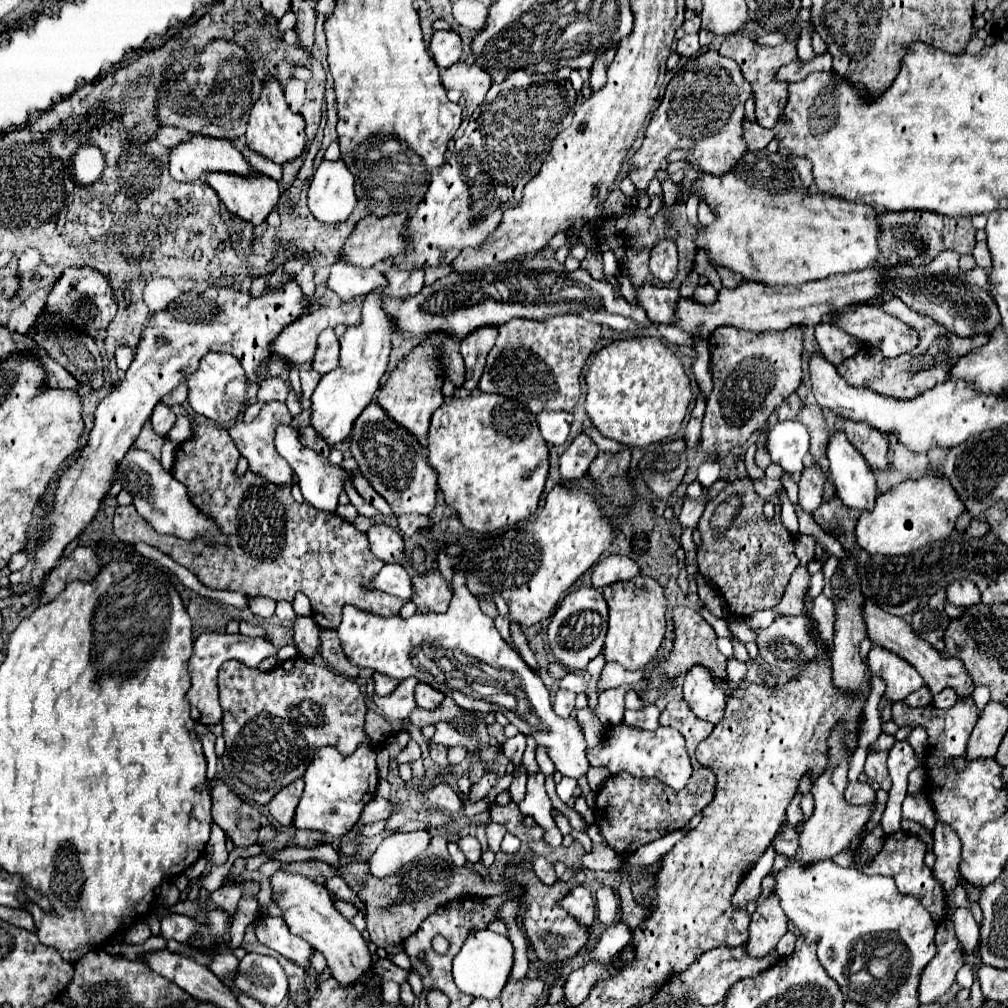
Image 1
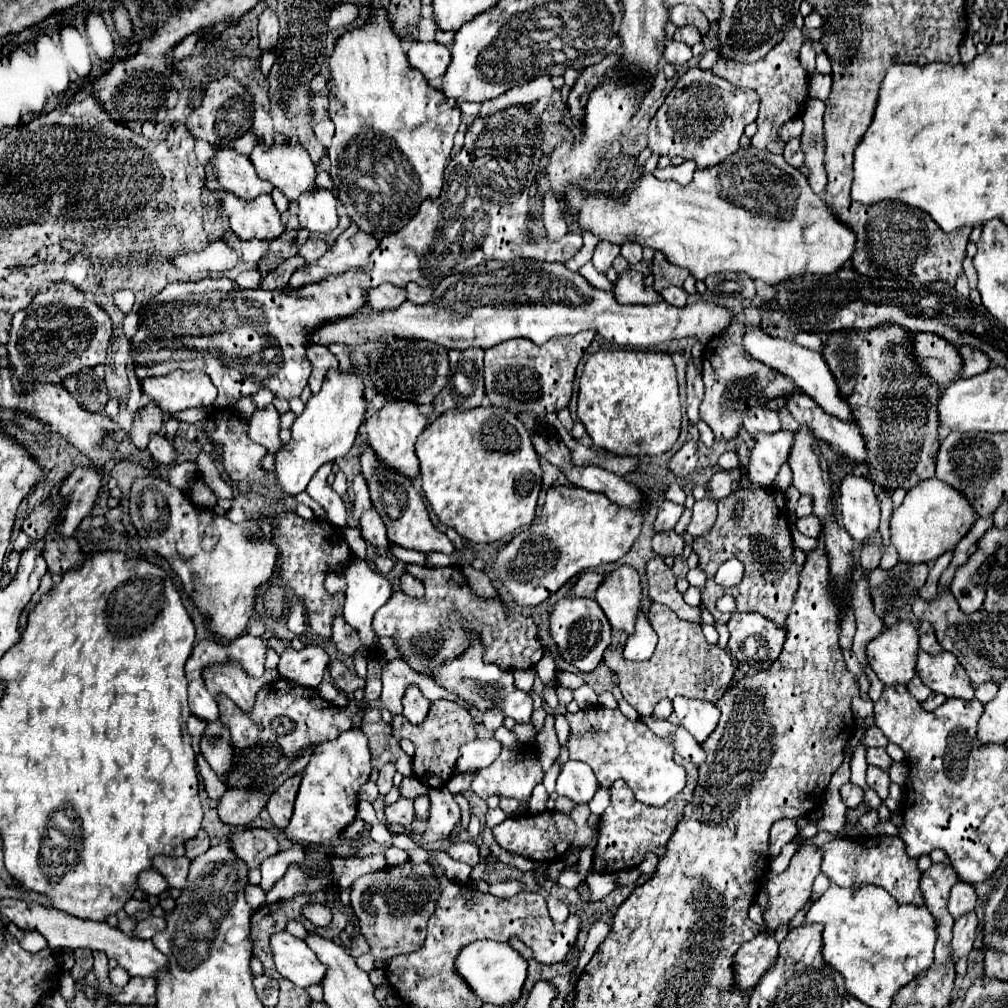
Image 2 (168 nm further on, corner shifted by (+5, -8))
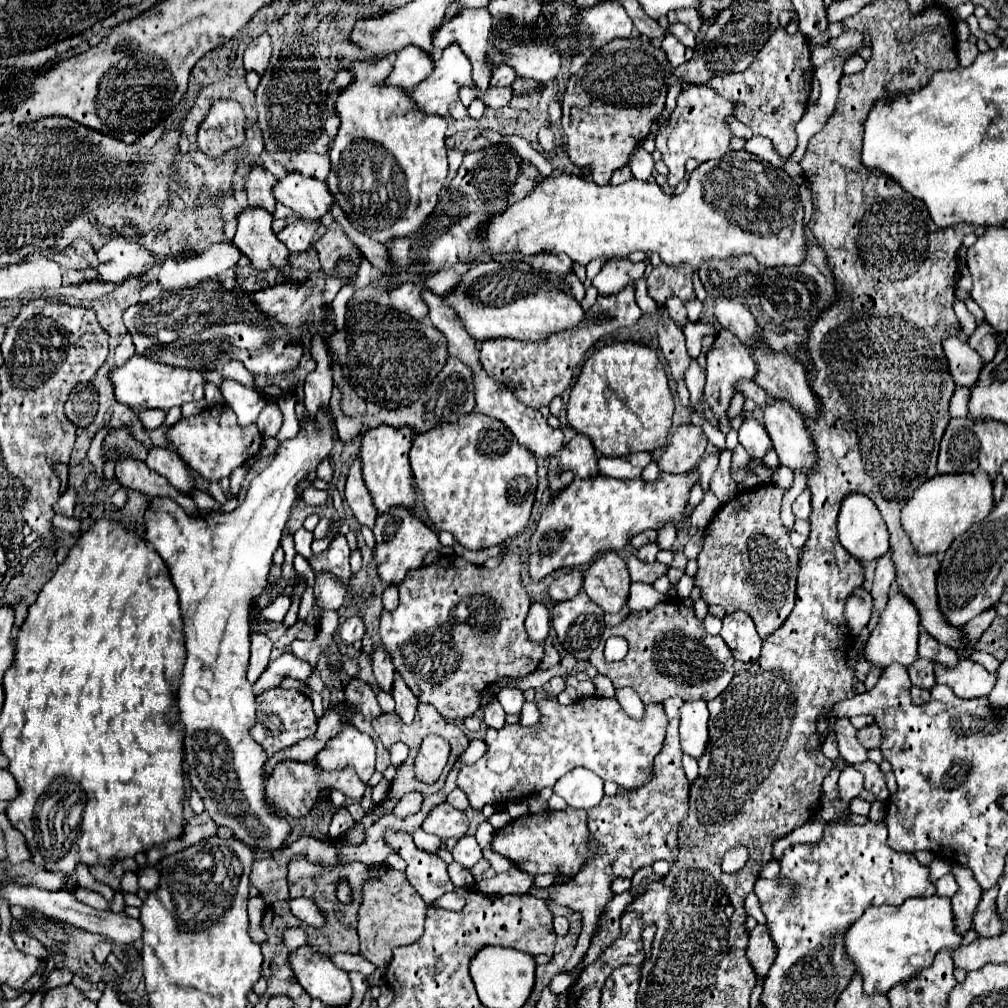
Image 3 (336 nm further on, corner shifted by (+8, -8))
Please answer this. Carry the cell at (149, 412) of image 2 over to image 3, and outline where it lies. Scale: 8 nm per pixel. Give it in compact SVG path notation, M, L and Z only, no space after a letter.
M117 430L117 432L111 432L105 436L103 440L103 456L107 456L107 452L111 450L117 450L121 456L129 454L131 458L137 458L137 460L145 460L147 458L147 448L143 444L139 444L135 438L131 438L131 434L127 430Z

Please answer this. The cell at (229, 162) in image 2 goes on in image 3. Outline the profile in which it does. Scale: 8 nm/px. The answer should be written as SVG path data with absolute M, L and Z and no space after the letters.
M253 166L251 172L245 176L245 186L247 186L247 196L249 204L253 208L265 208L267 212L275 212L275 196L273 196L273 186L275 186L275 176L267 172L261 166Z

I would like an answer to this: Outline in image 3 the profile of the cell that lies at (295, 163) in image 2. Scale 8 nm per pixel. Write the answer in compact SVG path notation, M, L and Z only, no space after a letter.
M289 172L285 178L281 178L275 184L273 194L277 202L285 204L299 218L305 220L323 218L331 210L331 204L335 202L325 182L313 180L299 172Z

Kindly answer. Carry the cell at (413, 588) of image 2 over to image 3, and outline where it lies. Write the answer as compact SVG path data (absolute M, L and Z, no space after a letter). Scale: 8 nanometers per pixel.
M387 586L383 592L383 608L385 610L395 610L399 602L399 594L397 594L397 586Z

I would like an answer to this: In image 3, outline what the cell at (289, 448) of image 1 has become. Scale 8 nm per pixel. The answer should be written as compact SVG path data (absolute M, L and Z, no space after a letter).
M227 378L221 380L219 388L221 388L221 394L223 394L227 406L231 406L233 412L237 414L241 426L249 426L257 420L259 412L265 406L263 396L259 396L255 390L243 386L235 380L227 380Z

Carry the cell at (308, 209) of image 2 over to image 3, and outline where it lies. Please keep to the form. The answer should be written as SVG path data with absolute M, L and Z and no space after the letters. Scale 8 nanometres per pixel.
M297 218L293 224L287 224L277 238L287 246L289 252L305 252L311 246L311 238L319 226L319 220Z

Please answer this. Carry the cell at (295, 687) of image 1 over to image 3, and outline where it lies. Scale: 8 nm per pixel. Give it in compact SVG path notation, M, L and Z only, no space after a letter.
M271 688L257 698L257 724L255 724L255 730L251 730L251 736L265 748L269 756L293 746L303 738L313 736L315 730L317 730L317 724L315 724L313 704L311 704L311 698L305 696L303 692Z

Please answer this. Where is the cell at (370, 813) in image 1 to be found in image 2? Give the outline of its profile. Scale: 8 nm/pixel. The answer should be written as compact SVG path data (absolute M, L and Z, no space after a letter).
M400 798L396 804L390 804L384 808L384 820L390 824L402 824L410 826L414 820L414 806L412 800Z

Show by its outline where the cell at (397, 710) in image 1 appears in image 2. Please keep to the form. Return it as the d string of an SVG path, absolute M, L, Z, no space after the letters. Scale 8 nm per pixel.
M392 660L384 666L382 696L380 696L382 706L388 708L394 716L402 714L402 698L406 688L412 686L412 684L420 686L424 697L431 700L431 702L437 699L446 699L470 709L469 704L460 700L453 692L448 692L432 682L428 676L412 672L412 668L404 660Z

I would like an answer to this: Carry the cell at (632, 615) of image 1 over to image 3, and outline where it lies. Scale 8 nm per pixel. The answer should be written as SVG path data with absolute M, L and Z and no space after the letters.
M605 552L591 562L583 574L585 594L605 612L619 612L629 598L629 572L625 560L617 552Z

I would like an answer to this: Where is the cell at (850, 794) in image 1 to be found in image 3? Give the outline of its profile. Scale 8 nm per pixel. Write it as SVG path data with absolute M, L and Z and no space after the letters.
M845 764L839 776L839 798L849 802L857 798L861 790L863 790L863 774L859 774L859 770L855 770L853 764Z

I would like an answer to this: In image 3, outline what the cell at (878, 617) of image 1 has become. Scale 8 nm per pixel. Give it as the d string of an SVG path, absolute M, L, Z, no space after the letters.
M967 658L959 660L955 668L945 668L941 664L935 664L935 678L937 684L947 684L949 688L953 688L955 696L959 698L979 698L991 692L997 674L987 672L981 664Z

